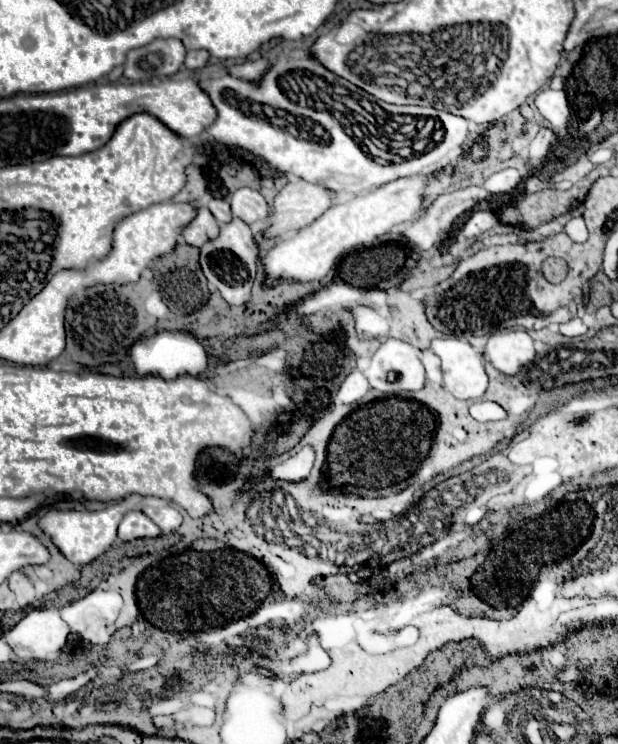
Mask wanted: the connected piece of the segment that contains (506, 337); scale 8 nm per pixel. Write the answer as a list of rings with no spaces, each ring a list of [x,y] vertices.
[[[498,331],[490,335],[486,355],[504,375],[514,377],[524,365],[536,359],[532,337],[526,331]]]

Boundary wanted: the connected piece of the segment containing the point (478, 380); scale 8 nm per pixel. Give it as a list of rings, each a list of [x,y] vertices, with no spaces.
[[[438,337],[432,341],[432,349],[442,359],[444,383],[454,397],[464,401],[480,399],[488,389],[488,375],[482,355],[458,337]]]

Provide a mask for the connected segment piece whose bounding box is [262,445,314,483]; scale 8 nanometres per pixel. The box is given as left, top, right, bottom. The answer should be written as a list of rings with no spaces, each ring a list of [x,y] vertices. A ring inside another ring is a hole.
[[[306,445],[296,455],[292,455],[290,459],[286,459],[286,461],[278,463],[276,467],[270,467],[268,471],[264,471],[262,477],[280,479],[286,483],[300,483],[300,481],[308,479],[312,467],[314,467],[314,447]]]

